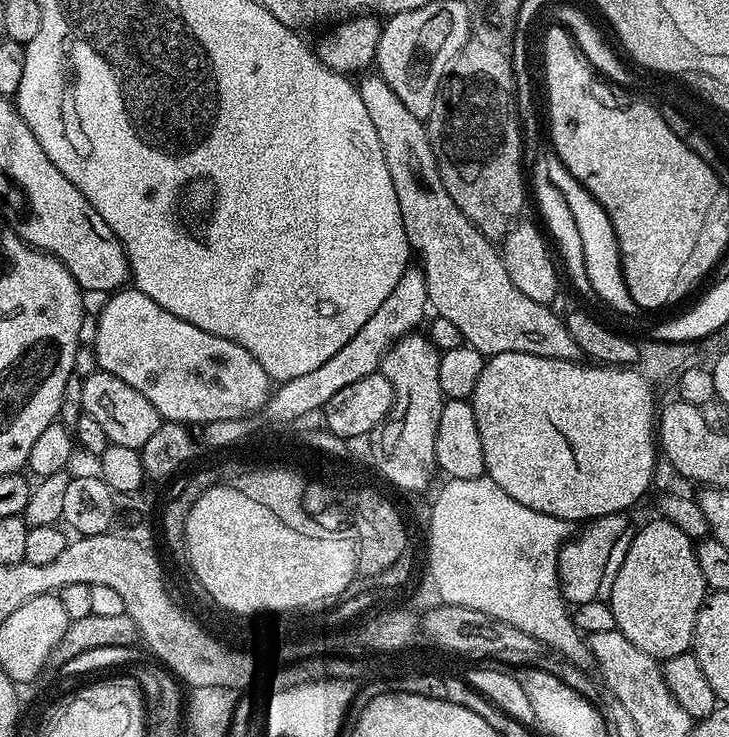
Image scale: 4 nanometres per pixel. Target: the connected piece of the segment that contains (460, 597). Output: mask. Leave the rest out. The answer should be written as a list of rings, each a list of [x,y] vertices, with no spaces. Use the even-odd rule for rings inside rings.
[[[487,474],[478,478],[458,478],[457,480],[448,478],[443,482],[445,484],[441,486],[440,493],[437,494],[436,501],[432,504],[432,513],[428,516],[428,572],[432,575],[433,586],[436,587],[437,594],[435,593],[435,595],[441,601],[444,599],[445,605],[460,604],[464,608],[485,612],[487,616],[492,616],[495,620],[510,622],[510,626],[518,626],[518,630],[526,630],[526,634],[538,638],[538,642],[544,647],[561,652],[563,656],[572,658],[575,657],[575,652],[581,651],[583,653],[586,644],[582,639],[582,633],[576,629],[576,625],[572,622],[569,605],[560,591],[559,570],[557,568],[560,549],[573,535],[573,525],[569,521],[559,520],[550,514],[530,510],[530,506],[522,506],[522,502],[514,502],[514,498],[510,498],[510,494],[506,494],[506,490],[502,490],[502,486],[498,486]]]

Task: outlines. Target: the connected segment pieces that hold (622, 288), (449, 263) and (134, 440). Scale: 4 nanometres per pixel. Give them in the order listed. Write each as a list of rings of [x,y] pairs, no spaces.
[[[548,154],[547,169],[550,182],[562,194],[563,201],[566,202],[567,209],[570,210],[575,225],[578,226],[579,237],[582,238],[582,255],[585,258],[586,276],[594,288],[594,294],[597,295],[599,303],[613,308],[616,312],[635,313],[637,306],[630,298],[630,290],[626,290],[624,271],[620,266],[618,242],[606,210],[602,210],[600,203],[570,174],[570,170],[566,170],[564,163],[555,154]]]
[[[364,74],[359,77],[358,87],[362,103],[366,105],[366,114],[378,130],[378,142],[382,142],[382,158],[386,158],[386,170],[390,170],[390,182],[394,182],[394,194],[398,194],[398,210],[402,210],[402,226],[406,230],[409,249],[420,255],[419,263],[426,278],[426,290],[431,311],[436,316],[449,319],[461,332],[463,343],[477,348],[485,357],[497,356],[503,352],[525,352],[542,358],[555,360],[581,359],[578,342],[570,338],[570,330],[563,319],[560,320],[551,311],[549,305],[534,302],[526,298],[510,278],[504,268],[504,262],[497,245],[485,238],[482,233],[454,206],[454,198],[446,194],[446,186],[440,177],[440,171],[434,158],[434,150],[428,141],[425,121],[414,118],[406,106],[402,106],[394,90],[386,86],[378,74]]]
[[[92,370],[92,373],[87,373],[83,379],[83,415],[94,418],[94,422],[101,424],[108,443],[130,446],[137,450],[146,446],[147,440],[153,436],[154,430],[158,430],[162,423],[160,412],[154,410],[152,403],[134,386],[126,386],[122,378],[114,378],[112,372]]]

